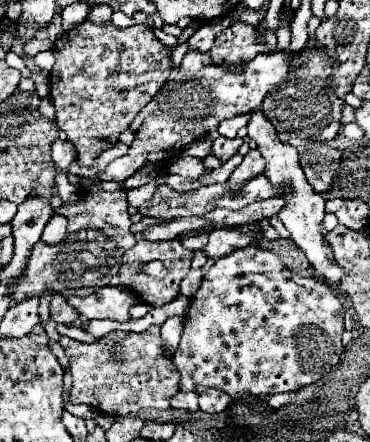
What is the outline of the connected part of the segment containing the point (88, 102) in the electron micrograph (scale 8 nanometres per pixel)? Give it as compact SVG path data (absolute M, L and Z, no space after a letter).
M82 22L80 26L64 32L54 42L56 64L50 72L50 96L56 104L56 124L66 132L68 142L74 144L78 152L78 162L92 166L96 156L118 142L120 132L124 132L136 114L156 96L160 86L168 80L172 70L172 52L160 44L152 26L128 26L116 28L110 24L110 30L100 30L92 22Z

